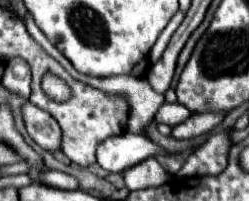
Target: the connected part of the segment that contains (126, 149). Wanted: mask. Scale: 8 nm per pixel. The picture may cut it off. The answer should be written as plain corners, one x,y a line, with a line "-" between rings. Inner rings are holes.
124,132
114,138
106,138
96,152
98,164
108,172
124,172
150,156
168,156
170,152
154,144
142,134

